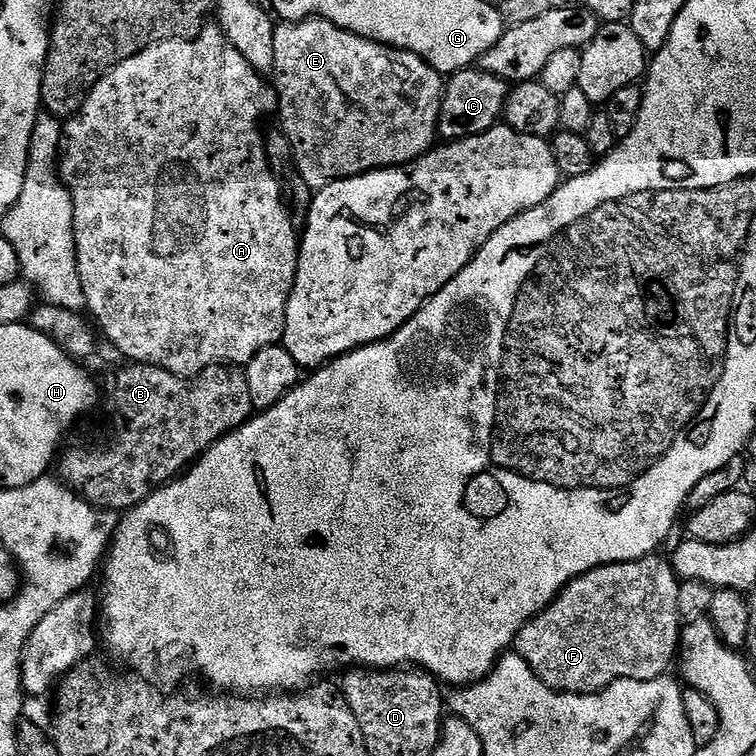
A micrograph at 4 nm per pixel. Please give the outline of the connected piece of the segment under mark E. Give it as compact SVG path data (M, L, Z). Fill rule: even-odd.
M309 18L303 22L293 23L291 26L280 26L275 31L274 78L276 80L274 79L274 84L278 89L278 113L280 112L280 120L284 123L282 132L287 136L288 143L292 145L295 169L309 186L323 186L334 180L349 180L351 176L375 172L377 168L408 166L419 160L421 156L427 156L433 151L437 143L435 142L436 131L441 131L442 128L446 80L427 60L423 60L421 56L416 56L413 52L405 52L375 40L369 40L366 36L358 36L355 32L349 32L347 28L339 28L336 24L331 24L329 20L319 18Z

